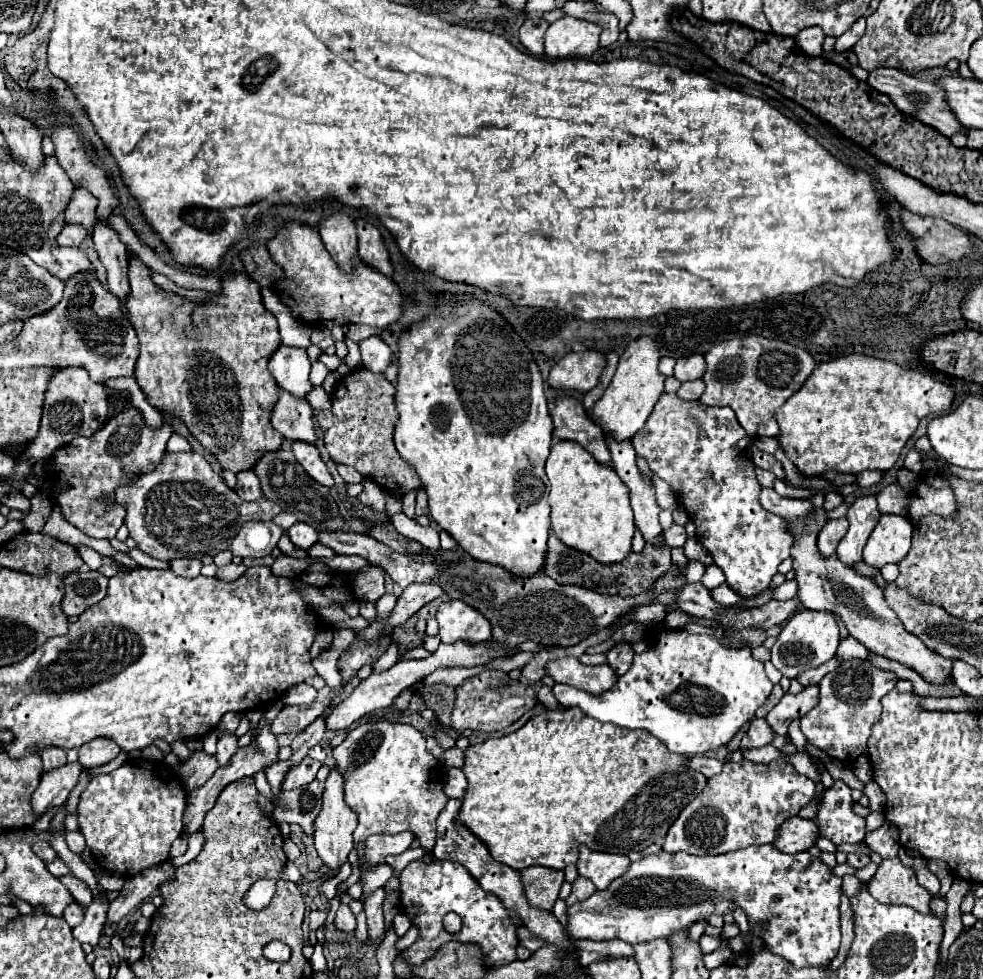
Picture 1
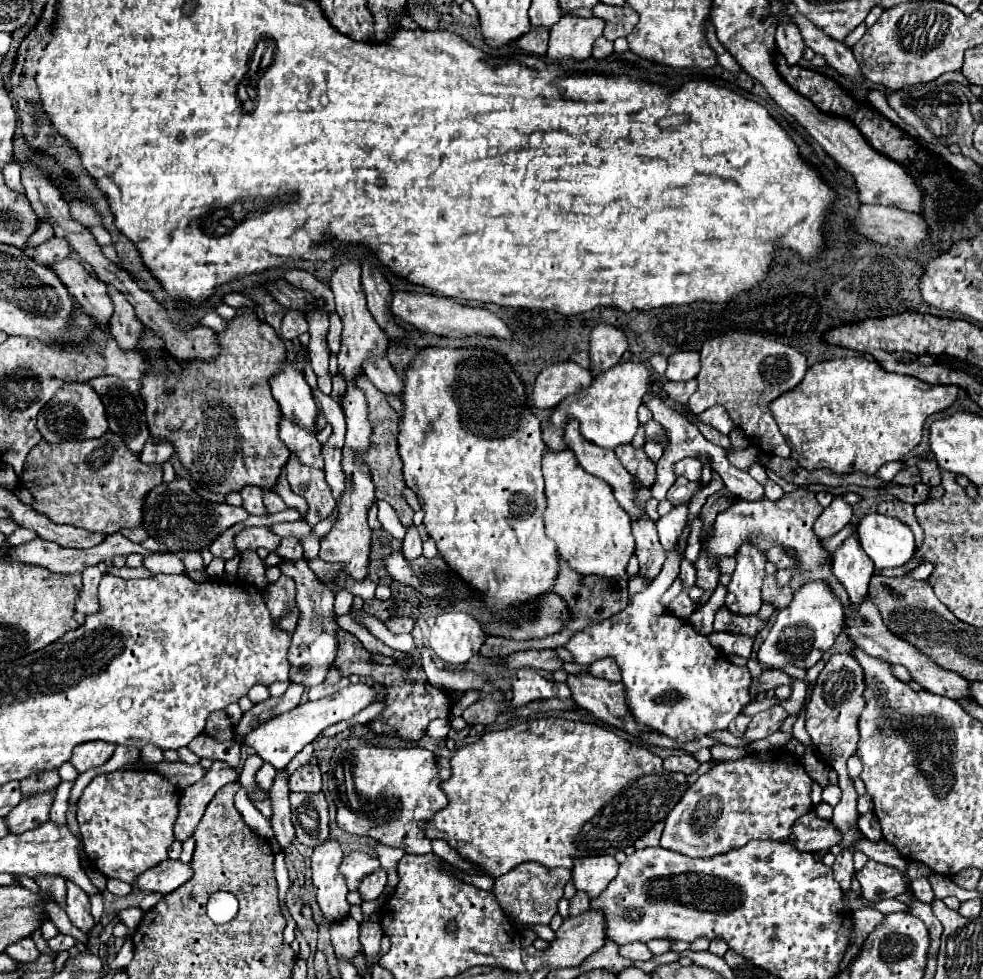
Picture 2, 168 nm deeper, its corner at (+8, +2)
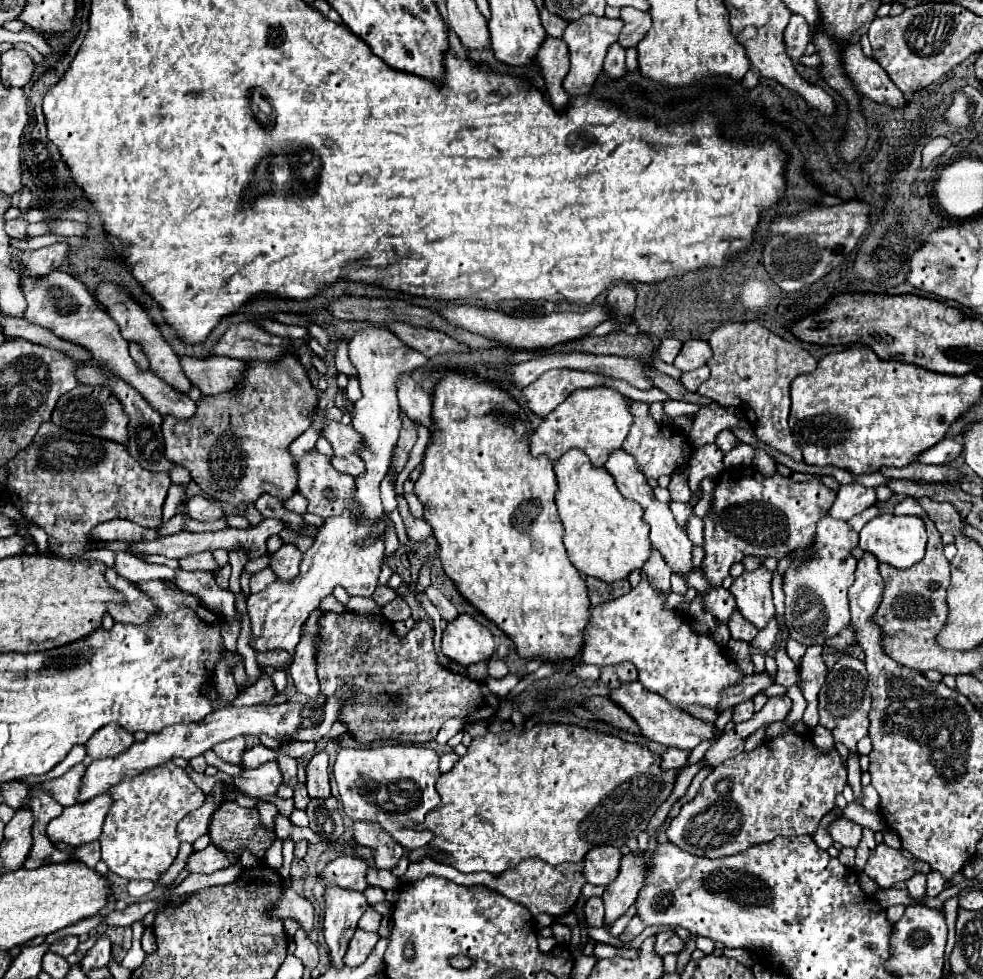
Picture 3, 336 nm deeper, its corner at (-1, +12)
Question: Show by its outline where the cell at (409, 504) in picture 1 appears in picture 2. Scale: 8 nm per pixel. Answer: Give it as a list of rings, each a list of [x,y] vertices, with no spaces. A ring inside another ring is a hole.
[[[412,524],[407,530],[407,534],[403,540],[402,552],[406,559],[415,560],[422,554],[423,541],[419,535],[418,528]]]

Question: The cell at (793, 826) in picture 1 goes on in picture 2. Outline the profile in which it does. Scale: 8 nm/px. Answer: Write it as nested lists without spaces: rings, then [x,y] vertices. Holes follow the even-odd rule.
[[[808,812],[796,822],[796,828],[792,828],[788,842],[796,844],[800,852],[824,852],[840,844],[840,838],[840,830],[834,828],[832,822],[818,818],[814,812]]]

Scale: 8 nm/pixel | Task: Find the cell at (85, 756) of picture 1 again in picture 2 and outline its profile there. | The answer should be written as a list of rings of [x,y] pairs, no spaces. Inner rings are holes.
[[[92,742],[92,744],[80,744],[80,748],[76,748],[76,752],[72,754],[72,766],[78,772],[86,772],[90,768],[102,766],[104,762],[108,762],[114,754],[114,744],[104,744],[104,742]]]

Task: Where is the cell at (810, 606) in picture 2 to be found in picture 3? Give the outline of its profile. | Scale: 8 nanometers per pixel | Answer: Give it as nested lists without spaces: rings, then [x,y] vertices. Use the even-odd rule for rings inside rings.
[[[821,518],[817,524],[817,534],[815,534],[815,554],[807,560],[803,560],[803,550],[797,550],[793,554],[793,564],[783,576],[783,590],[785,590],[785,624],[789,628],[789,636],[805,646],[825,646],[825,642],[833,636],[837,636],[845,626],[849,626],[849,600],[847,600],[847,590],[853,584],[853,572],[857,560],[851,556],[851,550],[857,546],[859,534],[853,532],[843,520],[835,518]]]

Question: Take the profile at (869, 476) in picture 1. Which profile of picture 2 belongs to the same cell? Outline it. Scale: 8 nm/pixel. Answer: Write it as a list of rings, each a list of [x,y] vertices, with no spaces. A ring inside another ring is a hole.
[[[898,460],[898,462],[888,462],[888,464],[884,464],[884,468],[880,468],[878,476],[880,476],[882,480],[894,480],[894,476],[896,476],[898,472],[902,472],[902,470],[904,470],[904,462],[902,462],[902,460]]]

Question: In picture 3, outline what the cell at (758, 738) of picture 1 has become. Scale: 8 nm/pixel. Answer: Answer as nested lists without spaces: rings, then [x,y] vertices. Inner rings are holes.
[[[745,700],[745,702],[737,704],[735,710],[733,710],[733,722],[745,722],[753,716],[753,712],[755,712],[753,710],[753,700]]]

